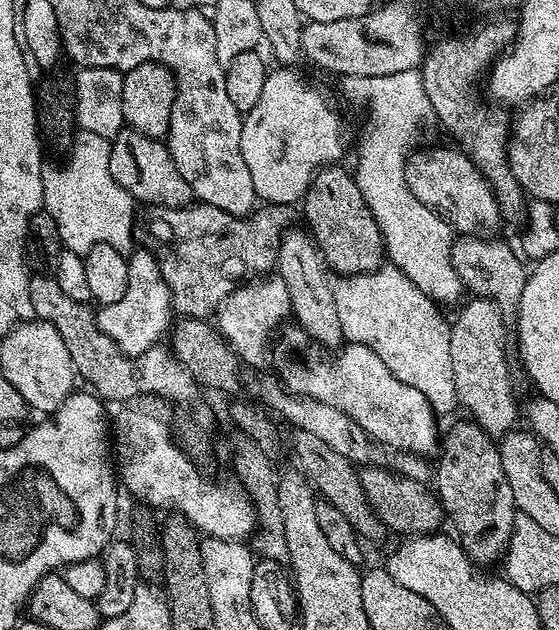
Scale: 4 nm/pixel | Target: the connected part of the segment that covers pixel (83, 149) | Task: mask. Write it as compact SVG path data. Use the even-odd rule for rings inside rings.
M77 130L72 146L66 151L68 160L61 167L49 166L45 170L42 207L54 217L65 250L82 256L96 244L113 245L125 253L133 250L134 213L138 203L110 173L111 148L111 142L98 137L98 133Z

